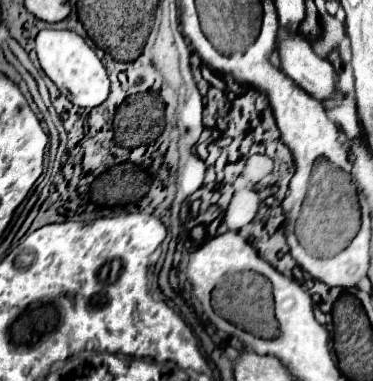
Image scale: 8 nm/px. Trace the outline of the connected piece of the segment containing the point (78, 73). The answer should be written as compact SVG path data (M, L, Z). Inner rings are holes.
M42 29L36 39L36 53L38 61L44 69L44 73L56 83L58 91L68 97L74 105L80 107L96 107L102 101L106 101L110 93L110 81L106 75L106 69L102 61L96 57L96 53L86 45L86 41L76 31L54 31L54 29Z

